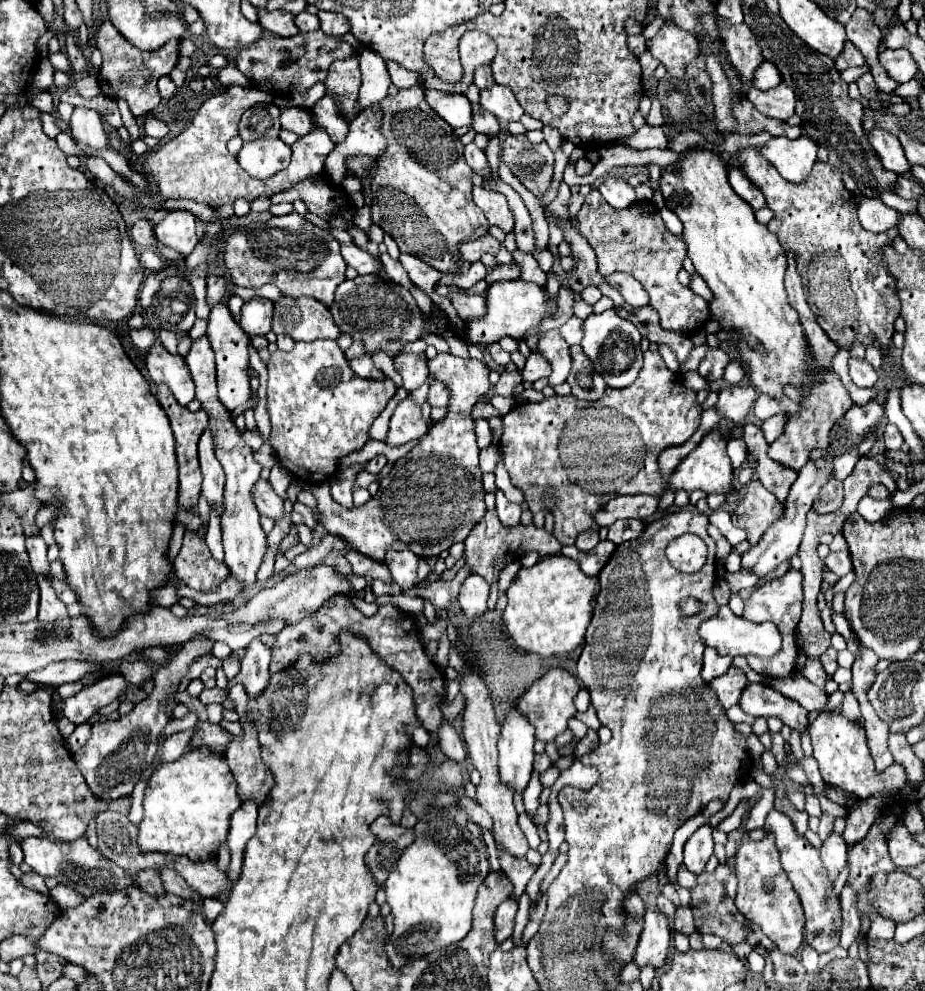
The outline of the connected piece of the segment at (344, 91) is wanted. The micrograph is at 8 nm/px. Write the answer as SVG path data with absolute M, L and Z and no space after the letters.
M355 53L351 59L335 61L329 67L329 75L325 79L325 85L329 93L341 97L341 111L343 117L355 117L355 101L357 91L361 87L361 69L359 69L359 53Z

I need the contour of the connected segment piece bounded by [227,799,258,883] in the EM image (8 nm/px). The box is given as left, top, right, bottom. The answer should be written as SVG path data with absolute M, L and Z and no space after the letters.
M255 799L245 801L245 805L233 813L231 817L231 829L227 845L231 849L231 867L229 867L229 879L235 883L241 875L243 867L243 851L247 841L255 835L255 823L258 817L258 804Z

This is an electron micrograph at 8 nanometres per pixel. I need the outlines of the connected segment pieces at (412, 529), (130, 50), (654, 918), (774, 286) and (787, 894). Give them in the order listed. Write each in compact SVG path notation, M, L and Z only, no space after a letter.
M439 353L435 359L429 361L431 375L437 377L437 381L445 383L451 389L451 401L449 401L449 413L445 419L437 421L425 437L421 437L421 443L409 451L403 459L399 459L391 473L385 477L385 483L381 483L379 493L361 507L343 507L331 499L329 483L313 485L311 493L317 499L317 521L333 535L341 535L347 543L351 543L353 549L359 553L373 557L377 561L383 561L387 549L411 549L423 559L437 557L441 551L449 549L453 543L465 541L475 523L485 515L485 489L481 483L481 469L479 469L479 447L477 447L477 435L475 435L475 423L471 419L471 409L479 401L481 395L485 395L491 387L489 383L489 367L485 367L477 359L459 359L449 353Z
M105 21L97 33L97 49L103 53L103 65L99 69L99 87L101 93L109 99L125 99L131 107L131 113L135 117L147 115L151 109L155 109L161 101L157 91L157 81L161 75L169 75L171 69L177 65L179 57L179 41L171 39L165 43L165 47L157 51L141 51L135 45L131 45L115 27L111 21Z
M649 909L645 913L645 929L641 933L633 963L643 969L643 967L653 967L661 969L667 961L671 947L671 927L669 921L663 913Z
M687 149L685 153L687 155L679 163L667 165L661 171L659 189L663 191L667 207L671 207L683 221L683 237L695 271L715 293L715 299L709 303L711 319L719 321L725 331L735 331L741 337L757 337L769 351L767 355L759 355L743 341L737 341L741 361L745 369L749 369L751 385L757 393L767 393L771 397L781 397L783 385L787 383L803 393L799 415L791 415L785 433L769 443L771 459L799 471L809 461L811 451L829 443L833 427L841 423L853 401L835 371L813 371L811 367L811 355L807 351L797 311L787 303L783 285L787 257L777 235L755 219L749 203L739 195L733 195L727 179L727 163L717 153L707 149Z
M767 835L763 841L751 841L743 839L739 843L737 855L735 855L735 873L739 879L735 905L737 909L755 925L761 927L761 931L783 951L789 955L795 955L803 945L803 907L797 899L797 893L793 891L793 885L789 883L789 877L785 875L779 851L775 847L773 835Z

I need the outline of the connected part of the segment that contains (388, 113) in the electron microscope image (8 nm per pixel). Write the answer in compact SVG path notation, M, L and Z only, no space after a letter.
M421 87L405 89L405 101L397 97L385 97L383 109L383 135L387 137L387 151L377 159L377 169L371 181L371 211L373 223L389 233L403 253L415 255L429 267L441 273L457 273L457 259L461 243L481 239L487 235L489 225L483 211L473 203L471 195L471 167L463 159L463 145L445 121L425 101Z

